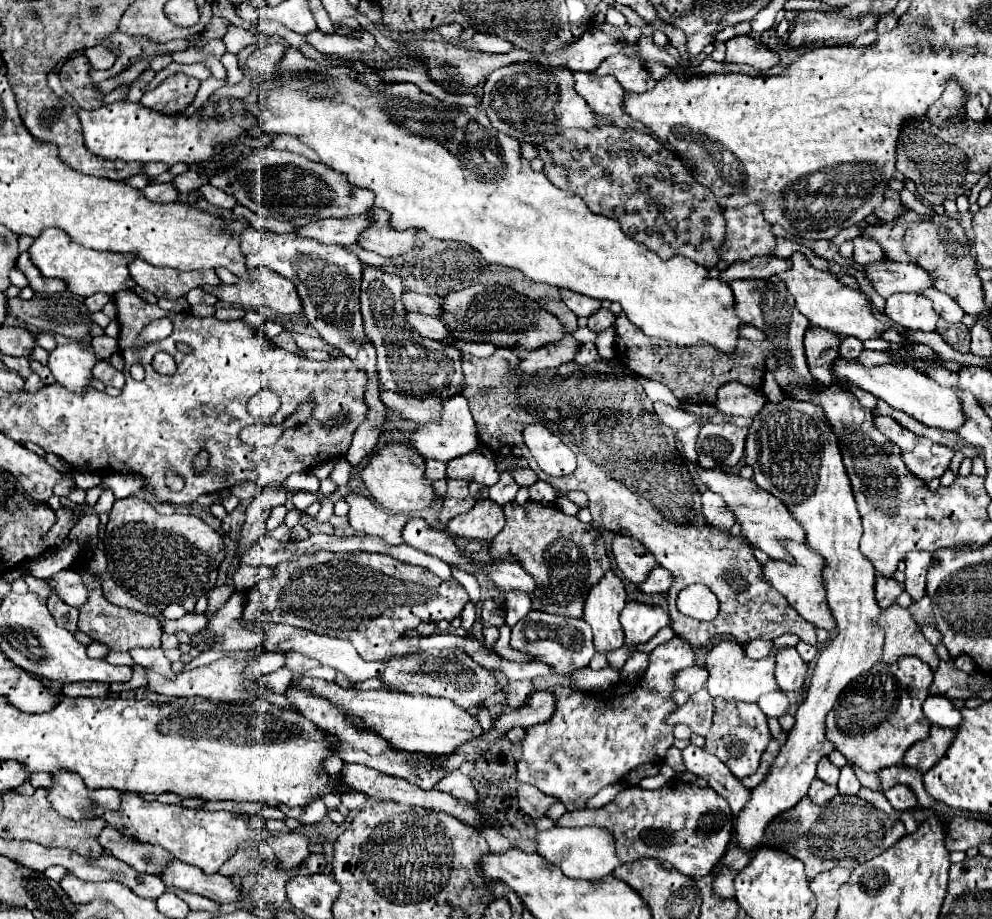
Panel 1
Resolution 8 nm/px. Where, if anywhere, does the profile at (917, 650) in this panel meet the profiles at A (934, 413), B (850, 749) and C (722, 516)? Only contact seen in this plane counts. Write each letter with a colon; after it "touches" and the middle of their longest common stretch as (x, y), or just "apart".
A: apart
B: touches (910, 656)
C: apart

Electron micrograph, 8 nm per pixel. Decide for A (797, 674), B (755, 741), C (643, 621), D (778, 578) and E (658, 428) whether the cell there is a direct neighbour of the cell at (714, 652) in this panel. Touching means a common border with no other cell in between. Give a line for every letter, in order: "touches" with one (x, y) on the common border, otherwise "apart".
A: touches (774, 674)
B: touches (734, 700)
C: apart
D: apart
E: touches (731, 638)

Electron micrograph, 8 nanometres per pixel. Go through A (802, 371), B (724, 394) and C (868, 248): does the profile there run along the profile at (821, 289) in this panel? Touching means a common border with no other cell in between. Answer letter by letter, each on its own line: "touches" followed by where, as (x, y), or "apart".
A: touches (793, 301)
B: apart
C: apart

